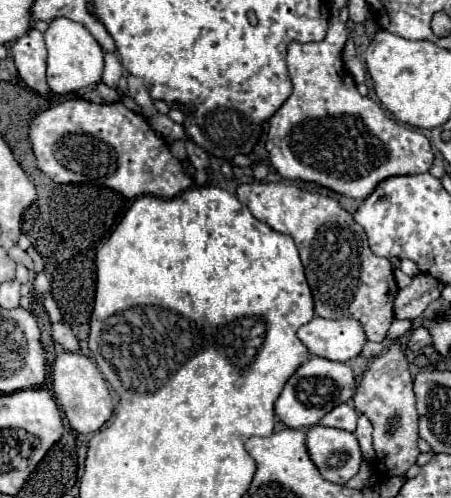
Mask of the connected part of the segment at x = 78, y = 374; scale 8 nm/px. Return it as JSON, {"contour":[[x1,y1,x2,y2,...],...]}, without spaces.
{"contour":[[61,352,53,364,53,392,59,400,69,426,79,434,97,432,113,414,113,402,109,394,109,386,97,366,83,354,77,352]]}

